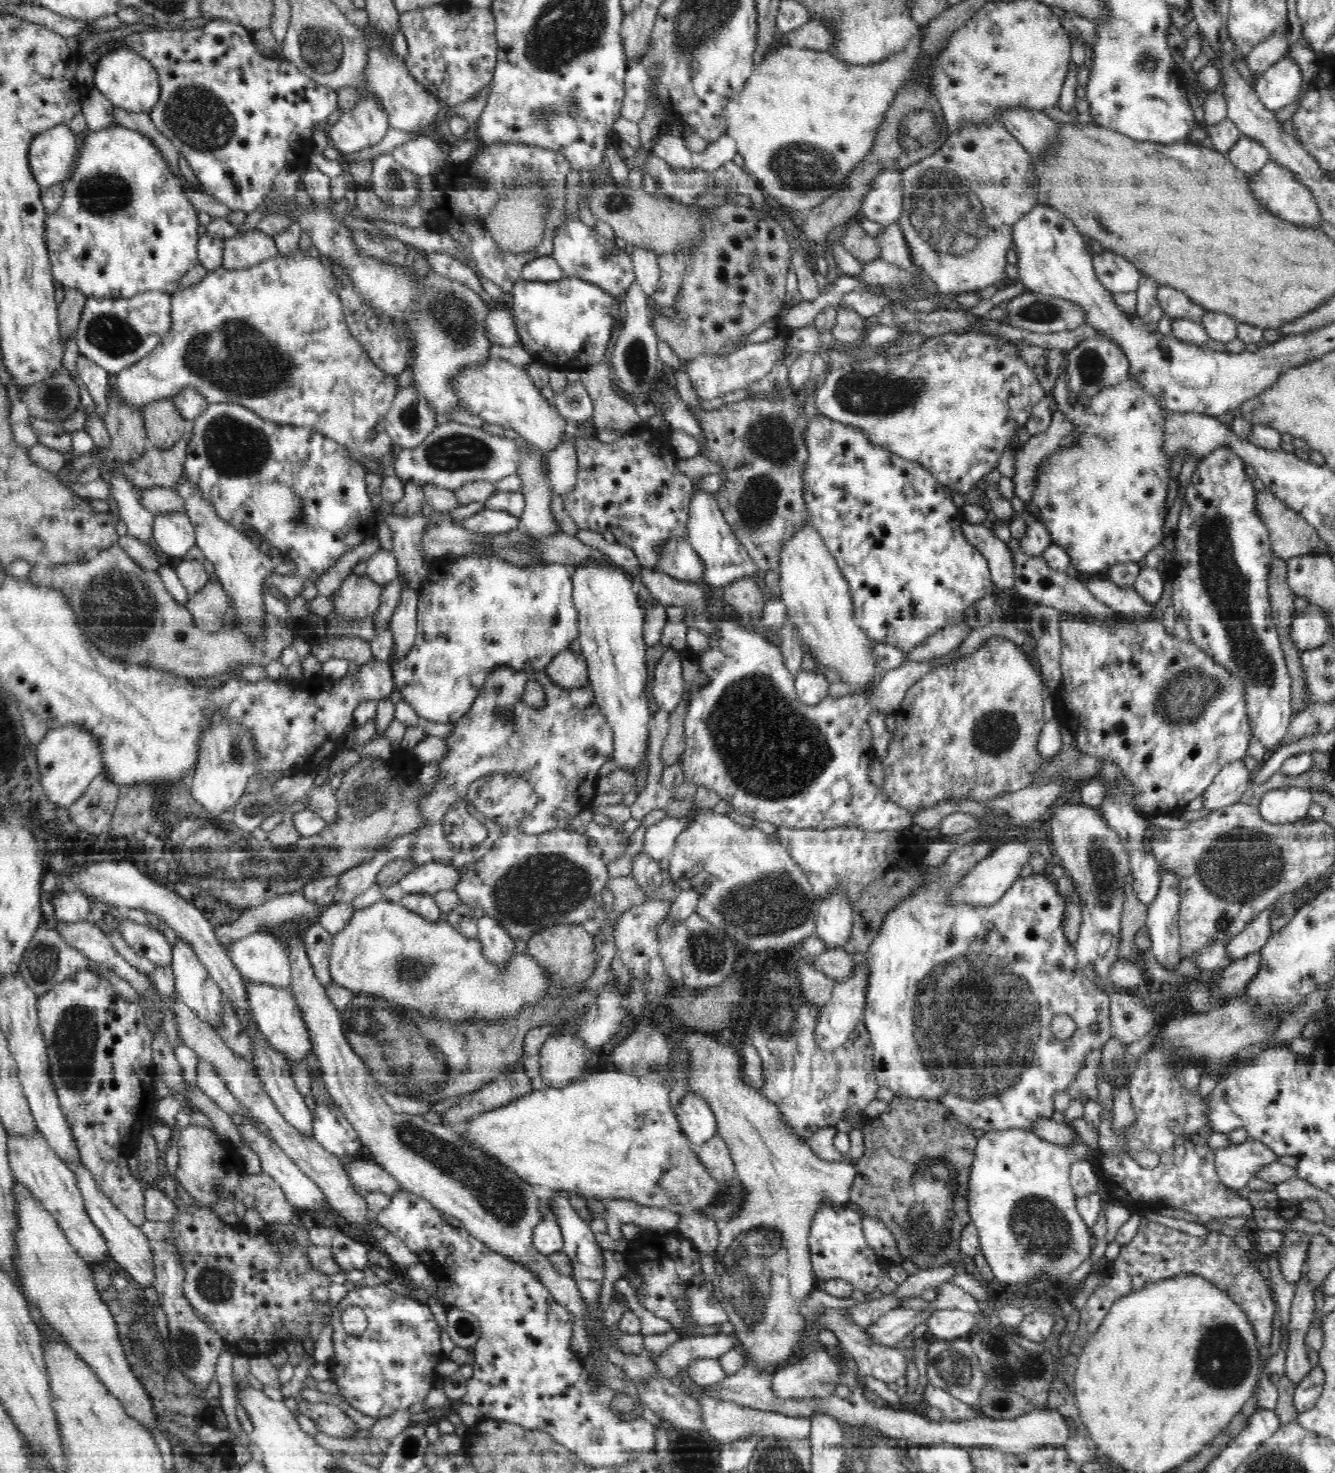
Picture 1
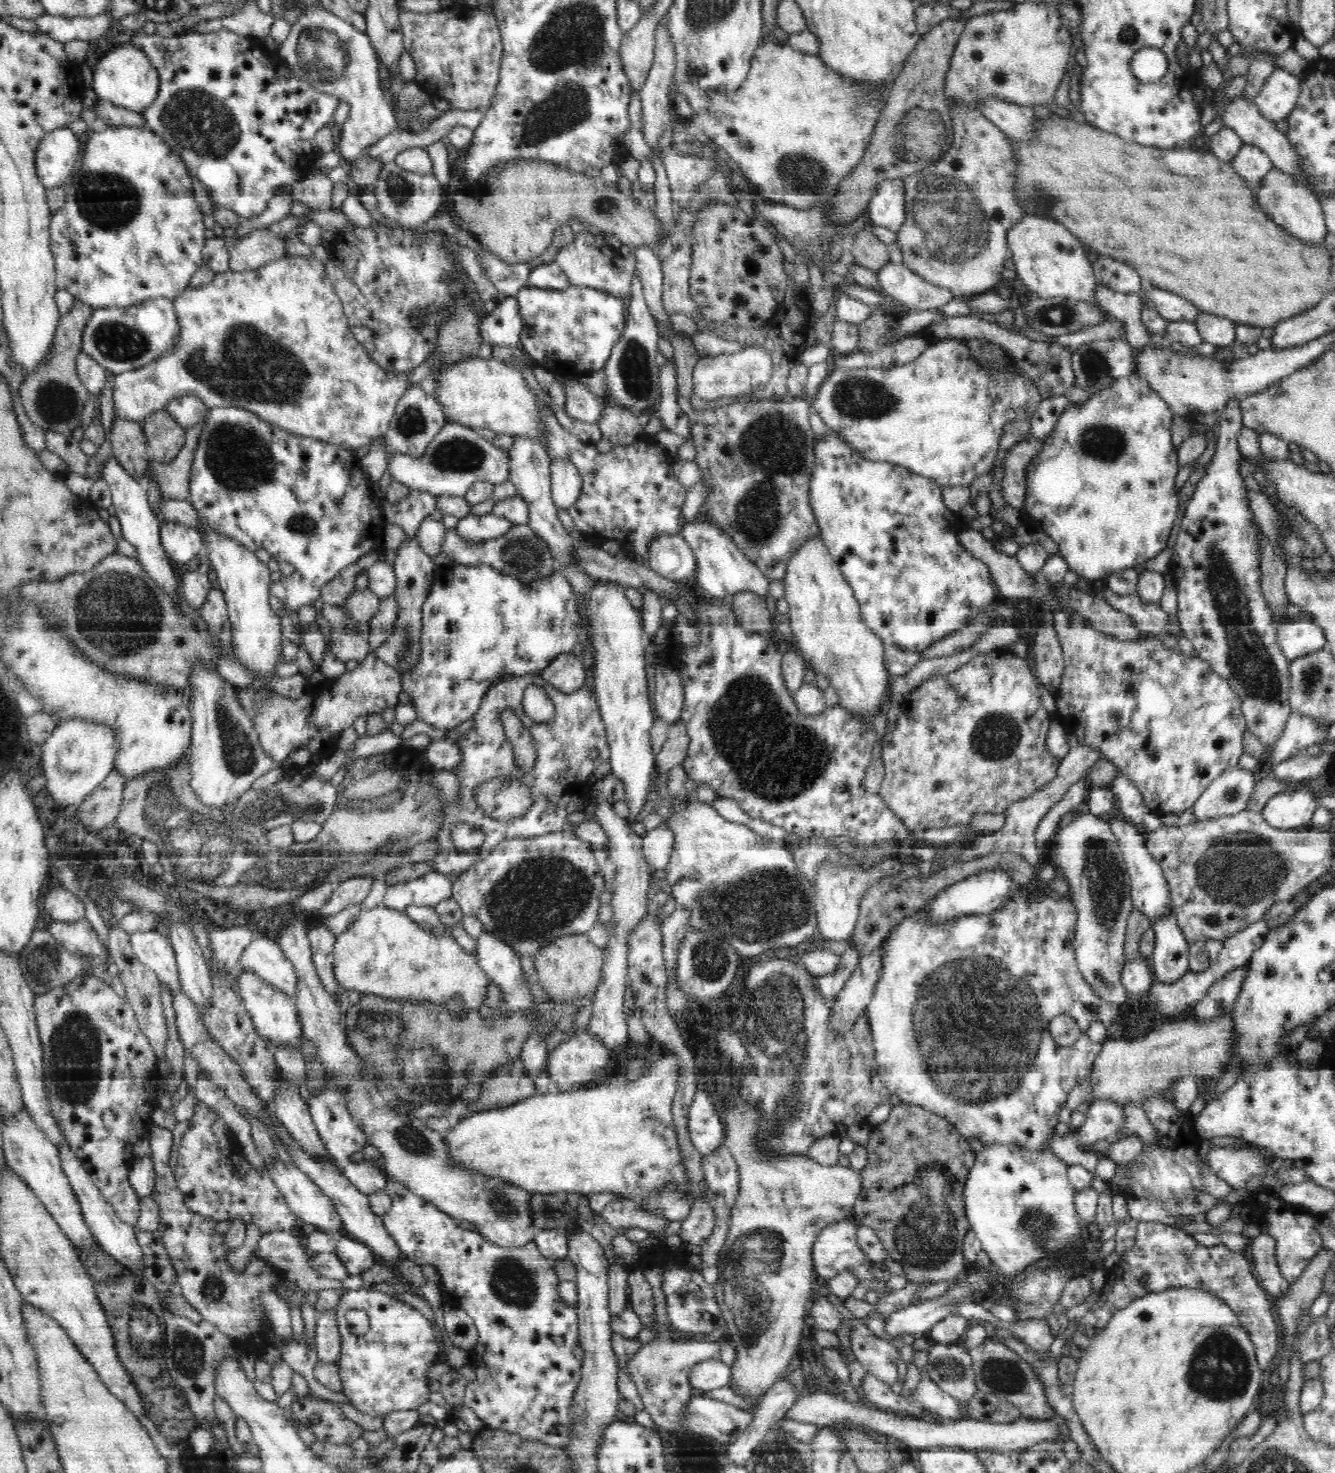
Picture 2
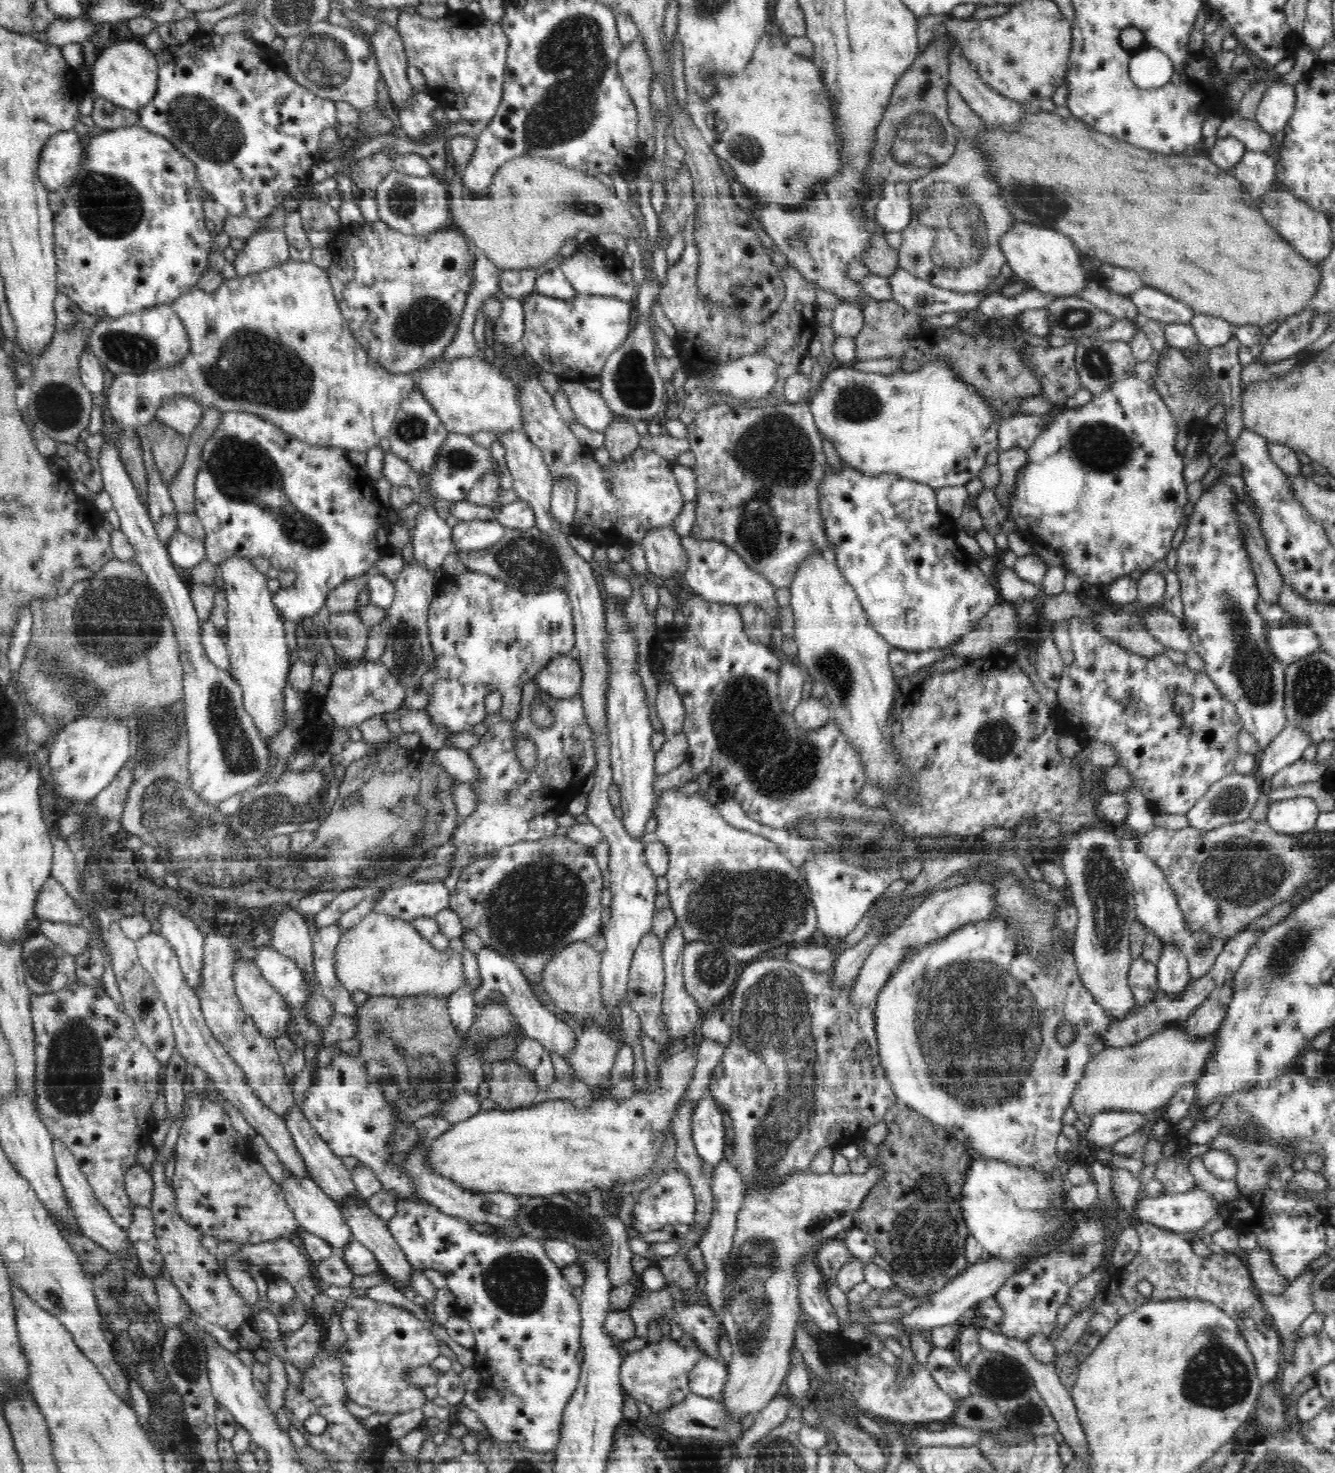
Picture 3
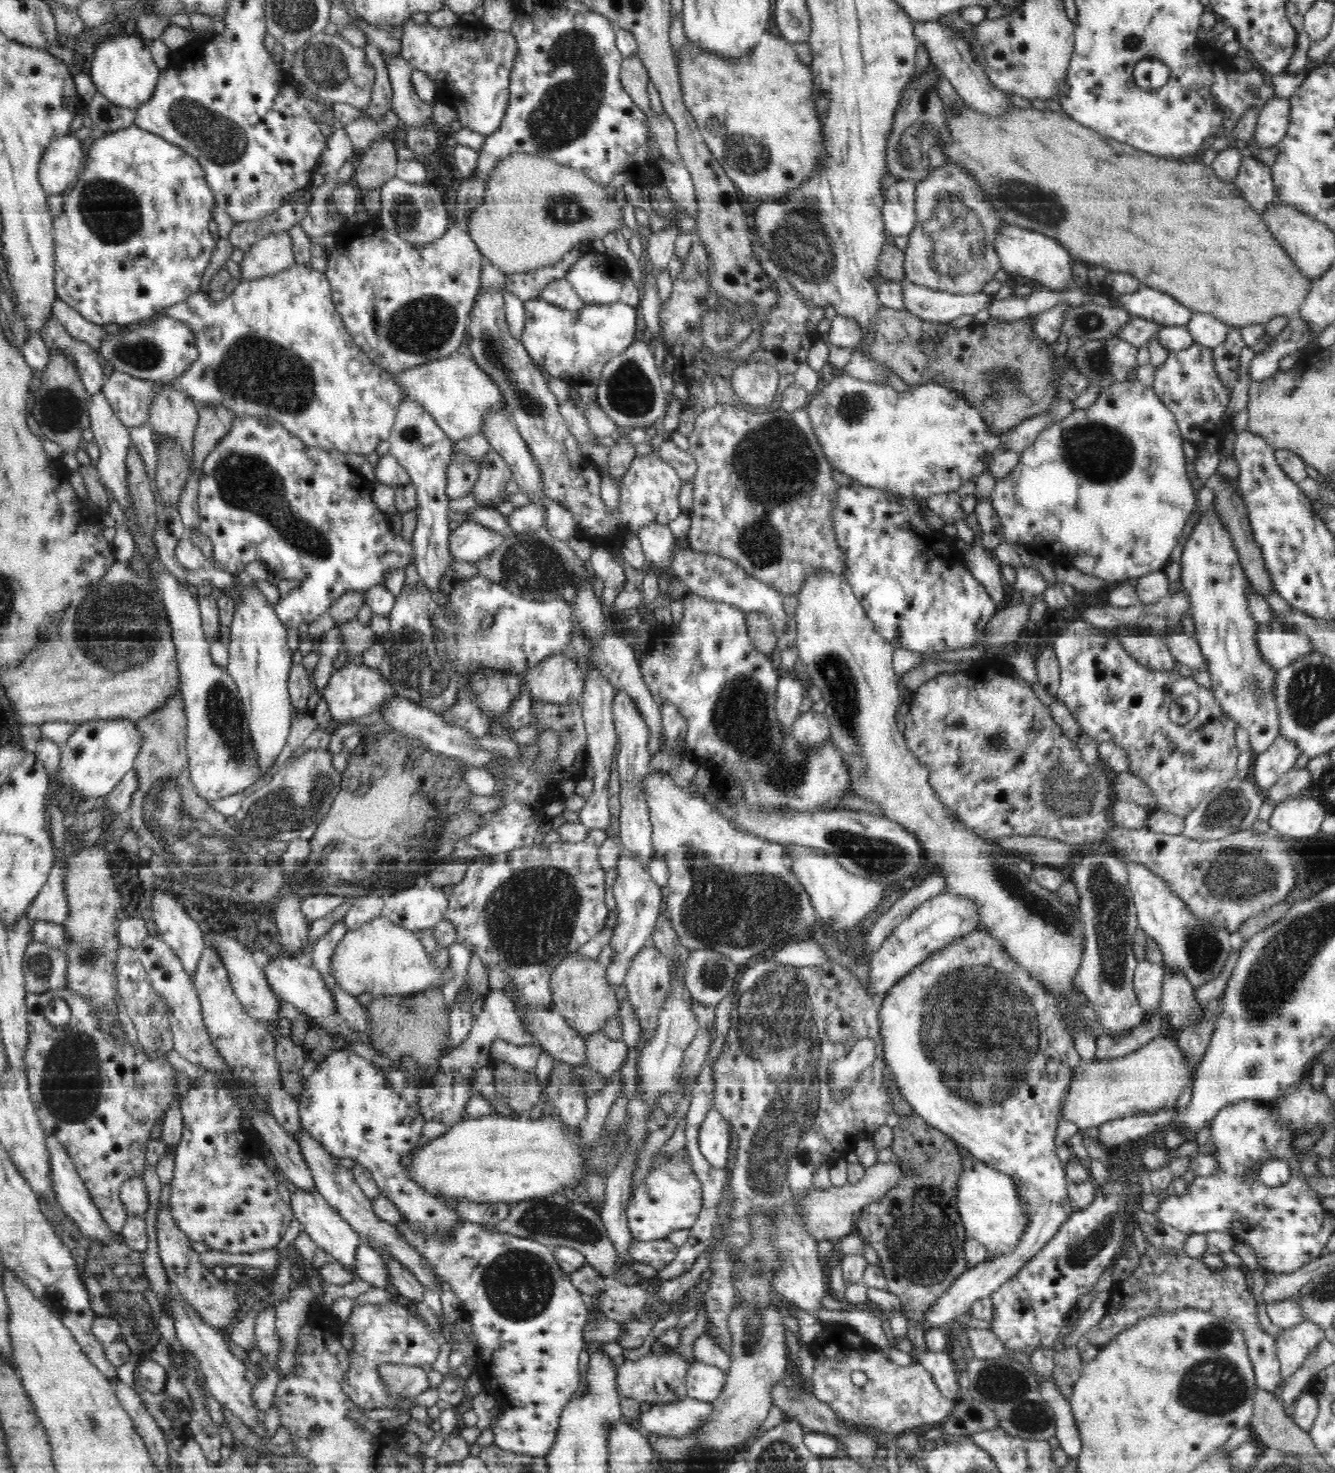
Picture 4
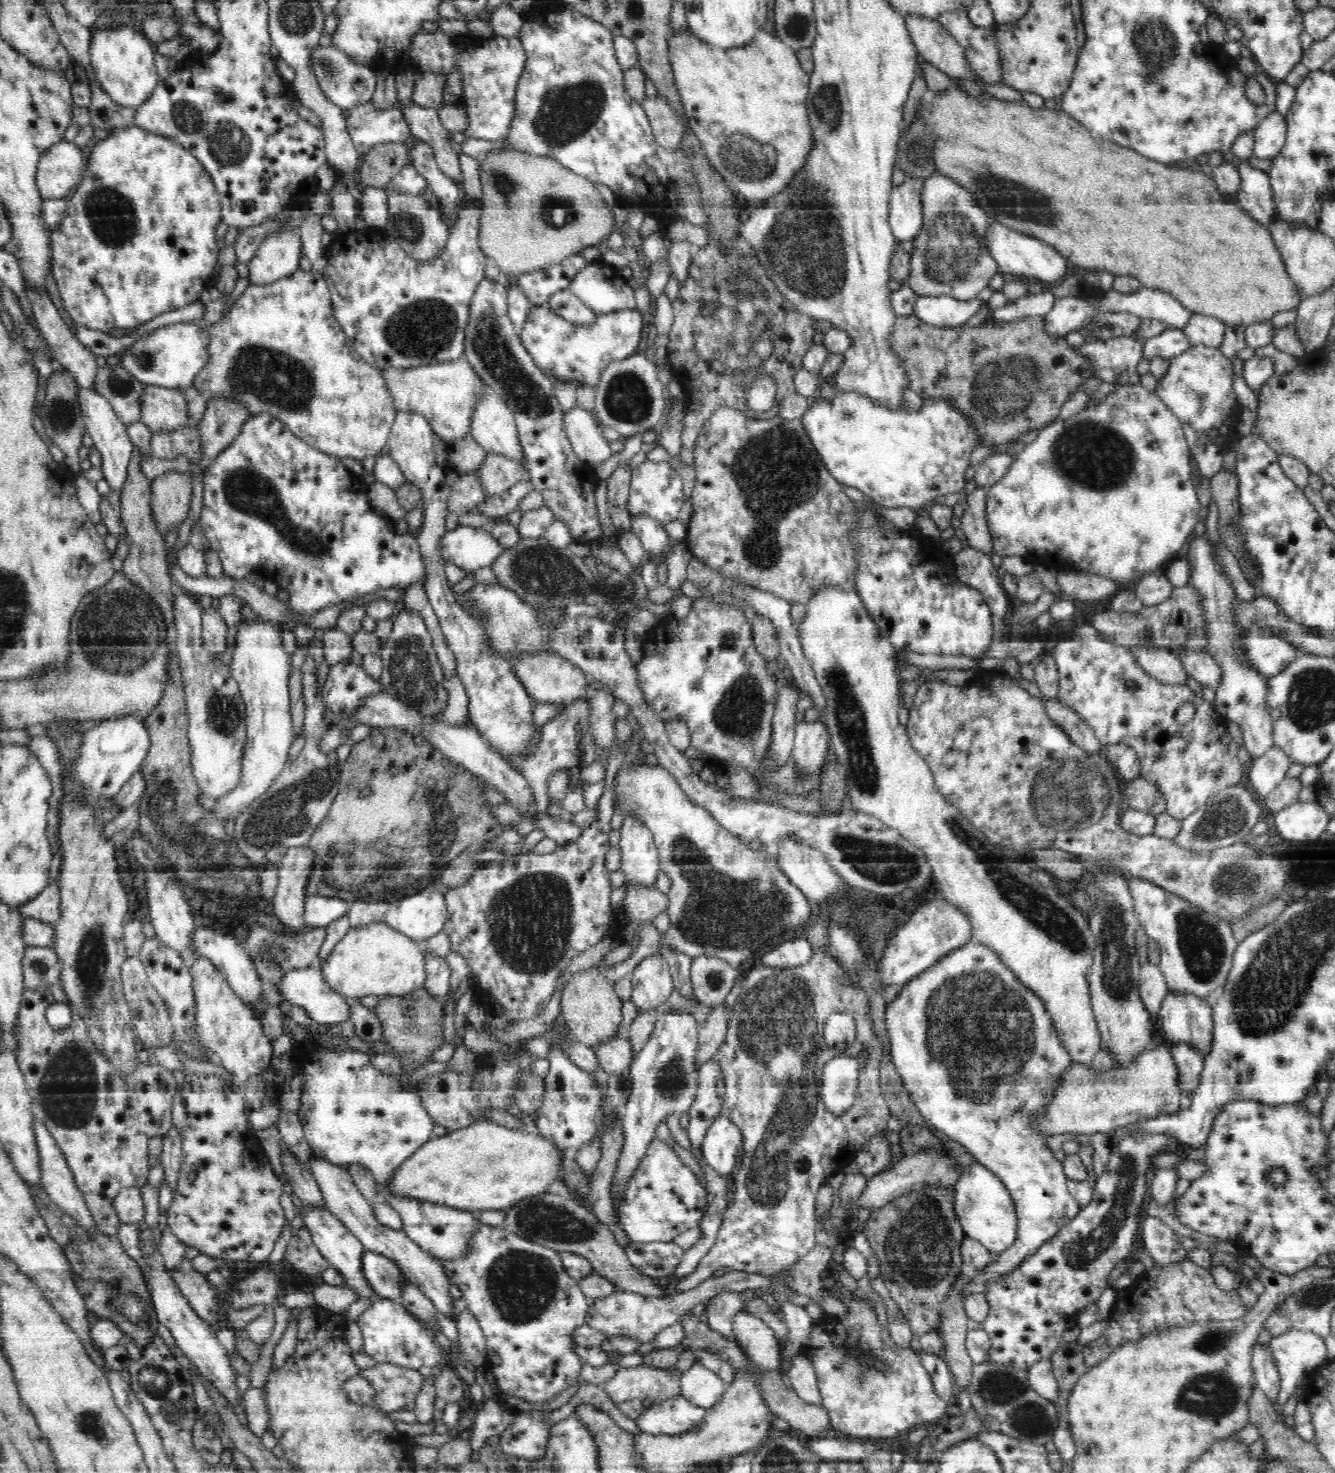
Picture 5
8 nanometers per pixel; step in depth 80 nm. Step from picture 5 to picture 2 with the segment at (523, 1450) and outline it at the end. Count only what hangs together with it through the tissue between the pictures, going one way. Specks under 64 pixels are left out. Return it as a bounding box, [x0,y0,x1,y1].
[381,1180,582,1447]

